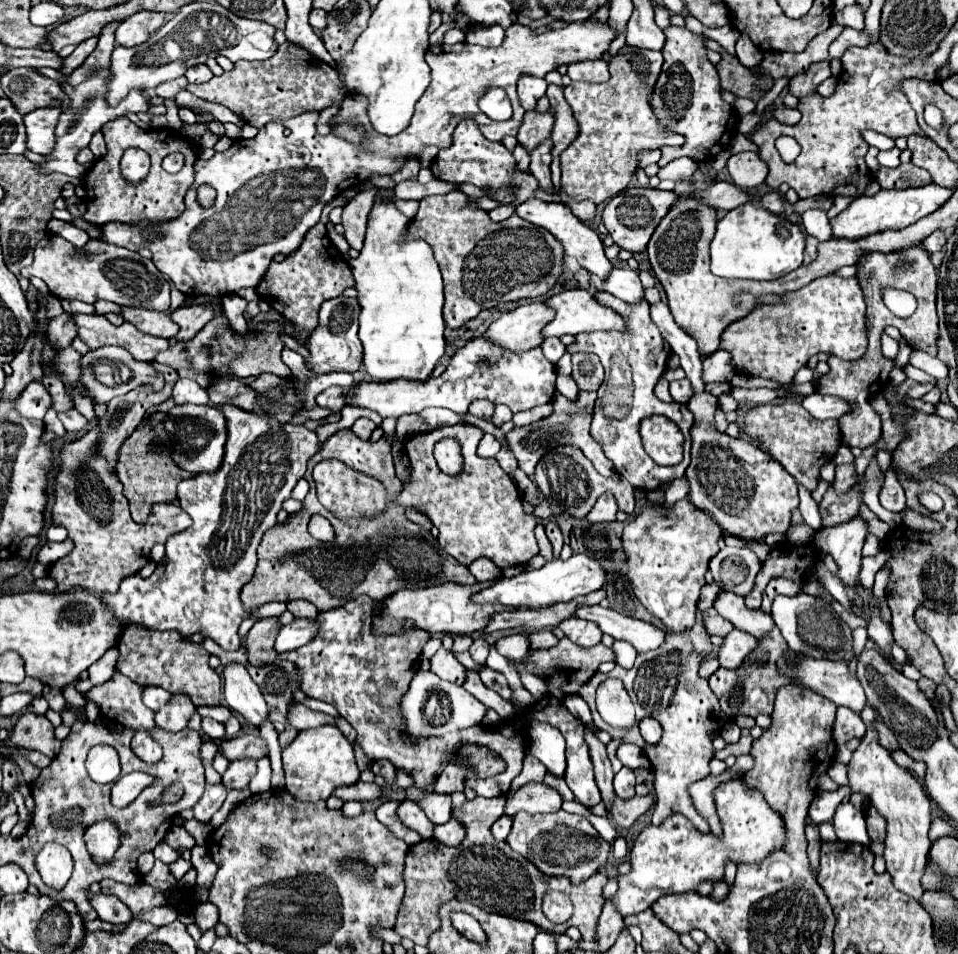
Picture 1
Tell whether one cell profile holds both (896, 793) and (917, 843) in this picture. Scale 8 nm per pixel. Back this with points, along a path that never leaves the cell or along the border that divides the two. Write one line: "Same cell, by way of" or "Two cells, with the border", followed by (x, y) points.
Same cell, by way of (902, 818)

